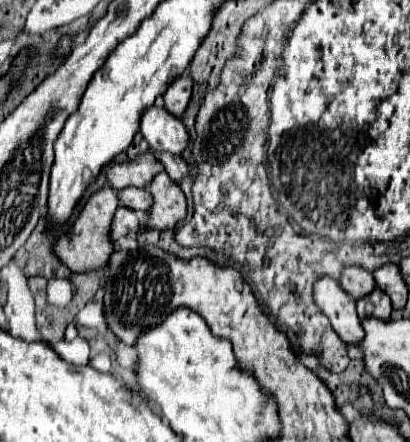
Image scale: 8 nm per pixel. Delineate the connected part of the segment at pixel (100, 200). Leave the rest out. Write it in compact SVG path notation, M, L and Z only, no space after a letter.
M103 186L95 194L89 196L85 206L81 208L79 216L71 224L69 232L65 234L67 240L61 240L61 236L55 242L55 254L57 258L71 270L71 272L87 272L87 270L99 270L105 268L109 262L109 254L113 252L113 242L109 242L109 222L117 210L117 194Z

